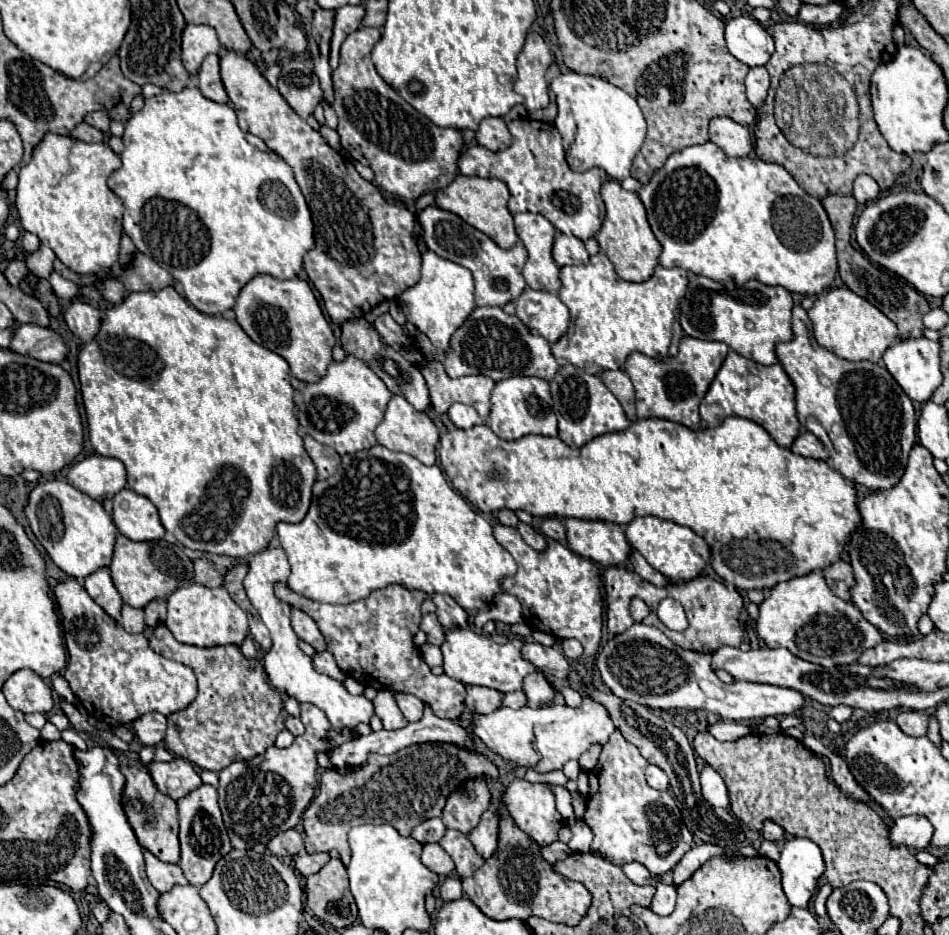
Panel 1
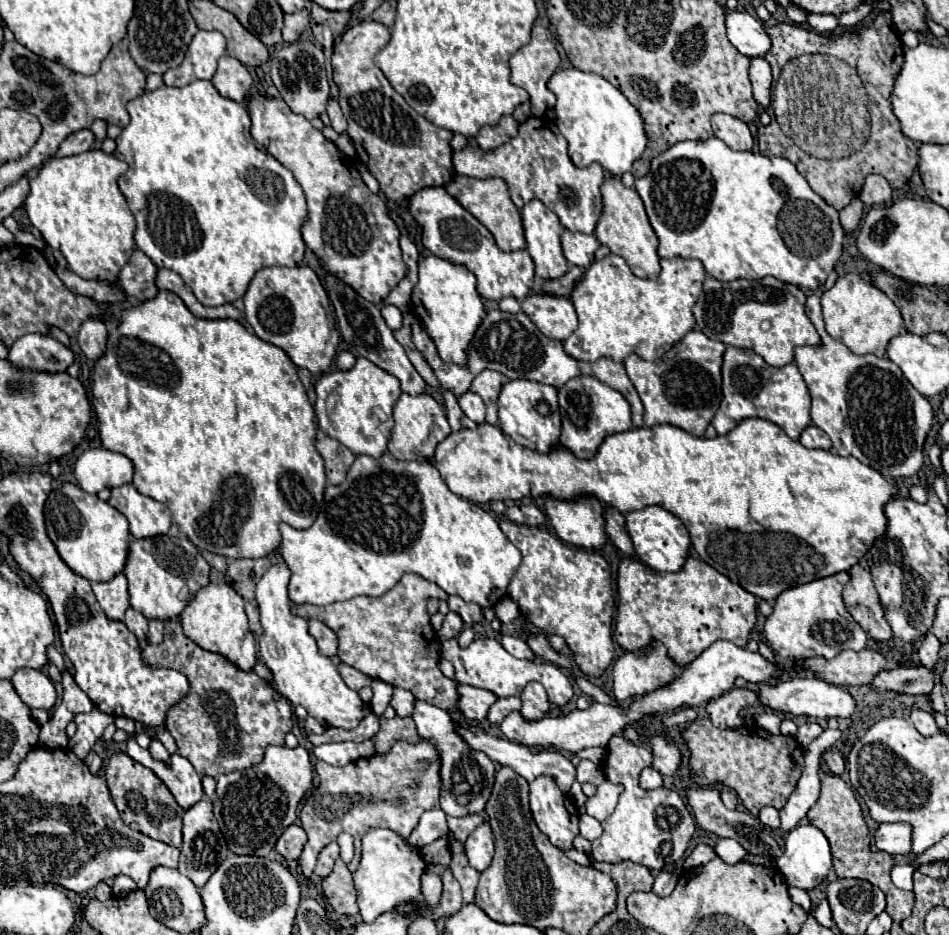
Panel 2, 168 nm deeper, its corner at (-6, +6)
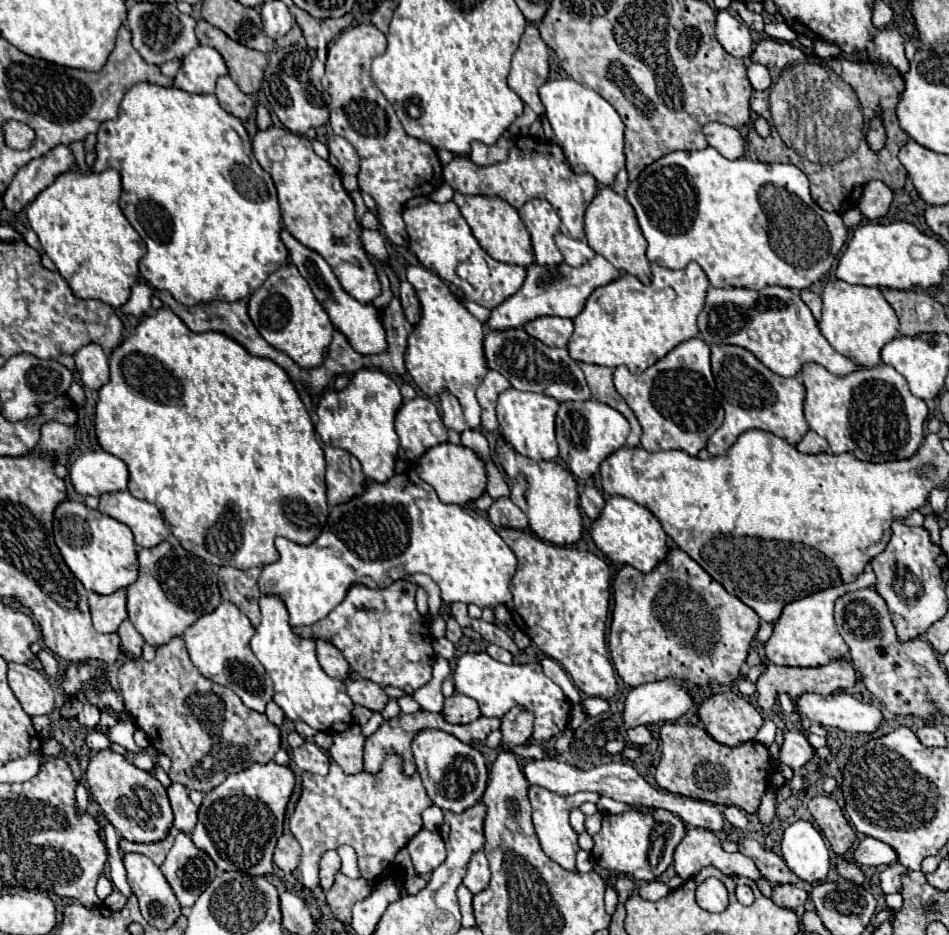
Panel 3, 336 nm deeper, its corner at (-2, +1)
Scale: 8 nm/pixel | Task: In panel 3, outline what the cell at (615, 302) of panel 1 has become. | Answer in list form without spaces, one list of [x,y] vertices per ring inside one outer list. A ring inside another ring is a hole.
[[[689,263],[685,269],[679,271],[665,269],[661,265],[651,265],[651,271],[653,279],[649,285],[643,285],[631,273],[621,271],[617,279],[613,279],[609,285],[597,287],[589,295],[583,311],[573,319],[575,331],[567,345],[573,361],[607,365],[607,367],[627,365],[629,371],[637,375],[643,373],[653,363],[657,363],[661,357],[665,357],[673,347],[697,335],[697,315],[705,305],[705,291],[709,287],[709,279],[703,273],[703,269],[697,263]]]

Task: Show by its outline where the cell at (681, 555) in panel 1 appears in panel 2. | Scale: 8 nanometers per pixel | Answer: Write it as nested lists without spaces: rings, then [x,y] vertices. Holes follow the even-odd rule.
[[[645,506],[641,510],[633,510],[625,514],[625,528],[629,532],[635,556],[643,564],[659,572],[679,572],[681,570],[681,564],[685,562],[689,554],[691,540],[689,540],[687,528],[681,524],[677,516],[673,516],[661,506]]]

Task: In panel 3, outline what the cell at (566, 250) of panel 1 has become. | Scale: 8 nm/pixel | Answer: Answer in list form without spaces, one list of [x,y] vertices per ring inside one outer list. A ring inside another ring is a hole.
[[[557,233],[555,243],[557,243],[557,249],[563,253],[565,263],[571,265],[571,267],[579,267],[585,261],[595,257],[595,251],[587,245],[587,241],[579,241],[579,239],[567,237],[563,233]]]

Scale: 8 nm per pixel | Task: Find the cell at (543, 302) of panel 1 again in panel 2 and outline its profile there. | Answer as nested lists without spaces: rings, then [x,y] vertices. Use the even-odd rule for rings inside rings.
[[[531,292],[523,304],[523,312],[531,318],[531,322],[553,340],[567,340],[571,332],[577,328],[577,314],[571,300],[561,296],[543,296]]]

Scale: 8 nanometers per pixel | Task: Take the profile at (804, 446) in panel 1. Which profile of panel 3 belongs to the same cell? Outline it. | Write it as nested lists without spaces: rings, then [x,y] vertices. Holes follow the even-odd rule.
[[[809,431],[799,443],[797,443],[797,449],[801,453],[827,453],[829,451],[829,445],[823,437],[819,437],[815,431]]]

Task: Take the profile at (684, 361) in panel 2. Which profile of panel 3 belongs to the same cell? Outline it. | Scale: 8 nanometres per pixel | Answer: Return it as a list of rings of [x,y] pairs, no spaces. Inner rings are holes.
[[[693,337],[677,345],[641,375],[629,373],[625,365],[615,369],[615,389],[637,415],[643,427],[641,445],[647,451],[681,449],[689,455],[697,455],[707,445],[709,435],[723,423],[721,395],[715,387],[709,357],[709,345],[703,339]]]

